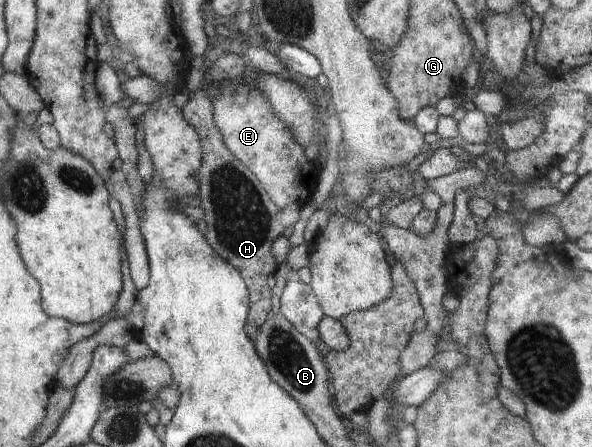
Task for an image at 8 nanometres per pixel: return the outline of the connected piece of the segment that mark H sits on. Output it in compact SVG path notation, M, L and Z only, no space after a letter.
M204 88L188 100L182 111L184 120L196 131L202 145L197 177L200 207L204 210L204 222L208 224L205 239L217 255L227 260L242 275L250 301L246 323L260 328L271 312L271 286L267 280L279 268L270 251L271 244L282 236L288 226L292 228L298 222L301 205L292 203L289 208L280 210L256 175L228 150L213 119L212 93L206 92Z

